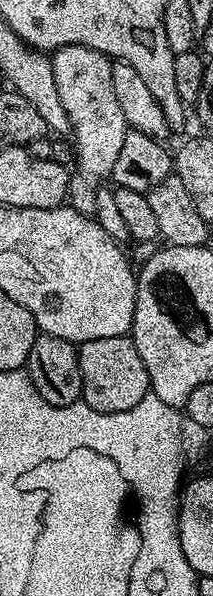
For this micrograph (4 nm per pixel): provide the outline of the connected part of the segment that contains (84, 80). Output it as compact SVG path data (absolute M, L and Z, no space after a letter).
M83 45L59 47L52 52L51 60L59 98L70 119L75 163L85 163L85 167L89 167L89 171L97 171L97 175L101 175L101 171L108 171L112 175L127 130L123 109L119 109L111 82L113 63L109 56Z

